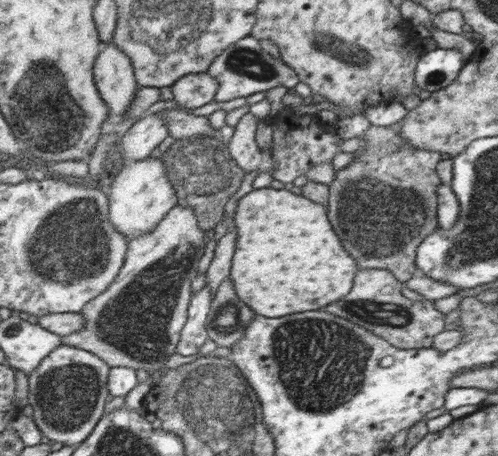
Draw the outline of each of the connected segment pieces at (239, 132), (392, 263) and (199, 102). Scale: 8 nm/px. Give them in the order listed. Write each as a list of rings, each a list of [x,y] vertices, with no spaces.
[[[246,114],[234,128],[234,136],[226,145],[231,157],[236,161],[240,168],[249,172],[256,169],[262,162],[261,150],[255,140],[257,126],[260,119],[254,114]]]
[[[372,125],[368,129],[366,134],[360,137],[367,141],[366,148],[361,148],[357,152],[354,152],[352,163],[346,164],[345,168],[333,172],[333,180],[328,184],[330,196],[328,198],[327,212],[334,230],[338,232],[338,236],[342,236],[342,244],[346,244],[346,252],[350,252],[350,256],[354,256],[354,260],[358,260],[360,268],[388,269],[399,281],[404,283],[417,274],[415,258],[418,245],[439,226],[437,220],[438,193],[436,193],[436,188],[442,182],[440,177],[438,177],[438,173],[436,173],[436,166],[441,161],[441,154],[440,152],[413,148],[409,143],[406,143],[406,140],[402,139],[402,136],[399,136],[397,126]]]
[[[204,72],[184,76],[170,87],[170,91],[178,106],[194,110],[215,100],[218,88],[218,82]]]

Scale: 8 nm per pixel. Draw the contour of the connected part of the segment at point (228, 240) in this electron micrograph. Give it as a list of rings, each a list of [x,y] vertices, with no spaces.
[[[228,232],[224,238],[220,238],[216,244],[214,257],[207,269],[206,284],[210,286],[212,297],[215,296],[218,286],[222,280],[228,278],[230,274],[230,264],[232,264],[232,254],[234,254],[234,244],[236,244],[236,232]]]

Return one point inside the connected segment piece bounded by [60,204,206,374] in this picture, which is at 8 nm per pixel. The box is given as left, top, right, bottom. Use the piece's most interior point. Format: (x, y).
(136, 322)

